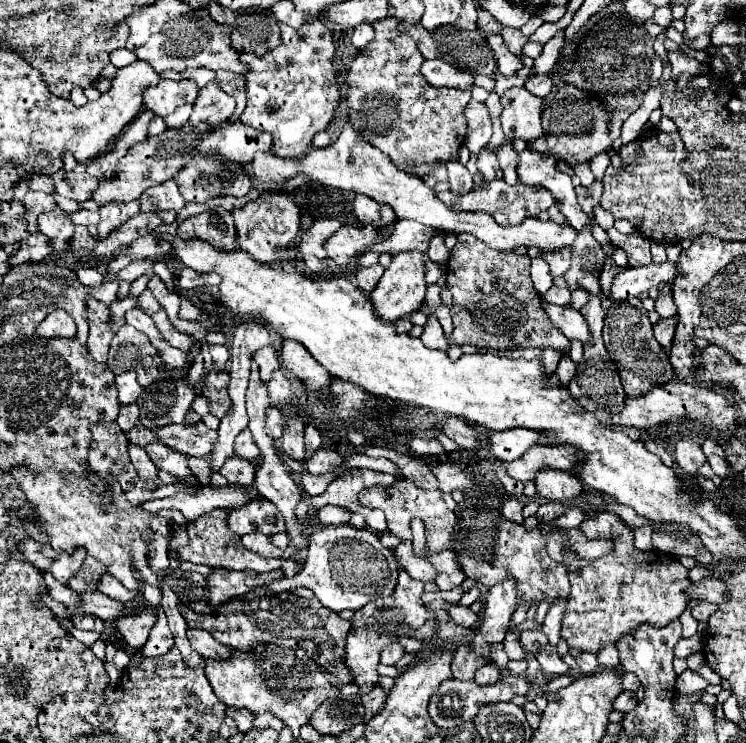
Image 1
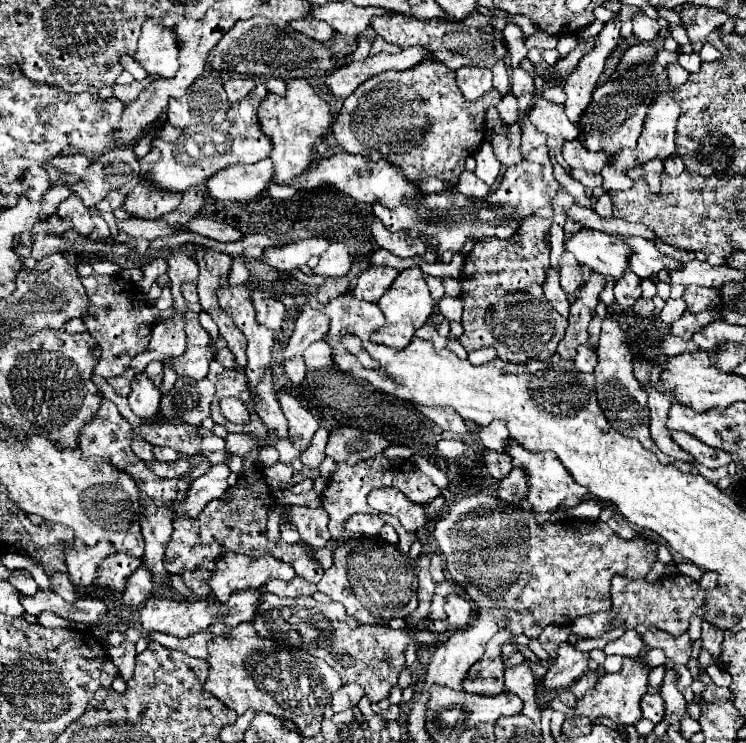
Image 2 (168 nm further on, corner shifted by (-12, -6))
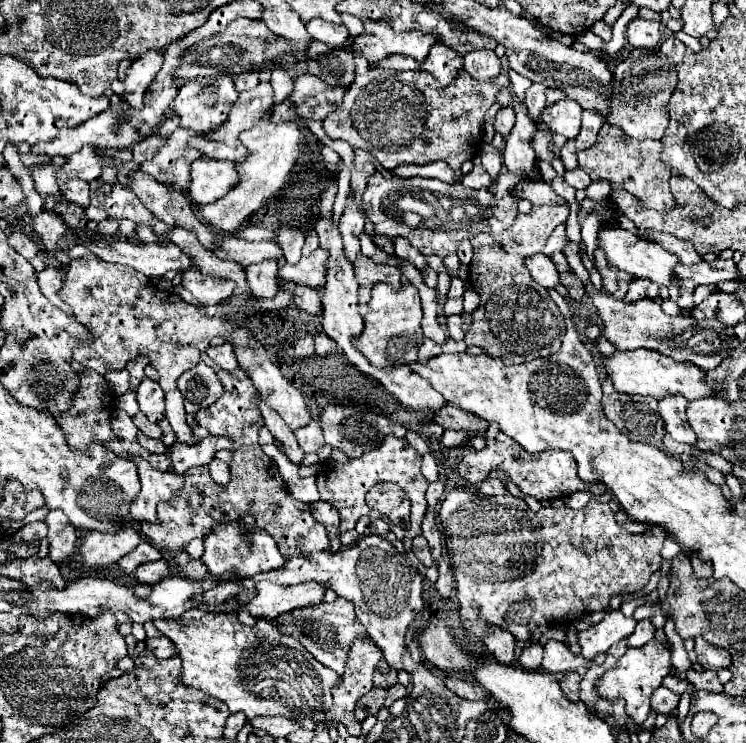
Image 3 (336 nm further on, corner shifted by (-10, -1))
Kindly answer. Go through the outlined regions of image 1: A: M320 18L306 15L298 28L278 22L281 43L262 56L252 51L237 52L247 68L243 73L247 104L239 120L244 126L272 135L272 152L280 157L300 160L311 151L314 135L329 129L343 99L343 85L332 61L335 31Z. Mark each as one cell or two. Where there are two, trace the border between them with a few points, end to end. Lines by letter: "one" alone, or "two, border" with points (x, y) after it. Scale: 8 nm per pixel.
A: one

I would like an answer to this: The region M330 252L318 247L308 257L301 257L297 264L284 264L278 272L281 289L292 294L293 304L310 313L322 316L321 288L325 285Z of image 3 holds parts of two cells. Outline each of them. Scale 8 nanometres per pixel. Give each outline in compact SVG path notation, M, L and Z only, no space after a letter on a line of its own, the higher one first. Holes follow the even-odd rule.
M318 247L308 257L301 257L297 264L284 264L278 272L278 280L294 281L295 284L305 284L314 289L321 289L325 285L328 258L330 252Z
M278 280L279 287L292 294L293 304L310 313L310 315L322 316L323 306L321 302L321 290L314 289L305 284L295 284L294 281Z

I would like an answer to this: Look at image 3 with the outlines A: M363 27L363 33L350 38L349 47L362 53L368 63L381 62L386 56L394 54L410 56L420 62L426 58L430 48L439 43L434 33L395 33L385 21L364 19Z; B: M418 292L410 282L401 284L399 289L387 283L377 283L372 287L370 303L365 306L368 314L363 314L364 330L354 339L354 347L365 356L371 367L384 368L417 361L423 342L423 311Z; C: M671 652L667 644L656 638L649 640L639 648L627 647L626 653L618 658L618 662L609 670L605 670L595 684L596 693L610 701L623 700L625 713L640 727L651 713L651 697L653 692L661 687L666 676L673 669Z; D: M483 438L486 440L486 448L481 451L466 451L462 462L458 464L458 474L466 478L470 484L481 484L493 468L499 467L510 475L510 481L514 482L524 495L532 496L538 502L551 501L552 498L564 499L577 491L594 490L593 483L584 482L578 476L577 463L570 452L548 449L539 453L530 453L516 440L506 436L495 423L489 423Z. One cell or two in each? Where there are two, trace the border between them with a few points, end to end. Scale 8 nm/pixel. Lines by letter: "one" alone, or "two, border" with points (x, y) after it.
A: one
B: one
C: one
D: one

